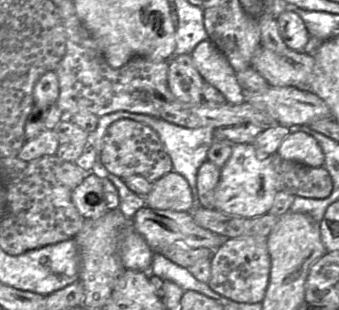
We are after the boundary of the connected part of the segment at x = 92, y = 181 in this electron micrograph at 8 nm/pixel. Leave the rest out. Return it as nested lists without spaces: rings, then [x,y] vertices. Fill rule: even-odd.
[[[89,173],[72,191],[71,199],[85,219],[100,218],[110,210],[103,192],[102,178],[94,173]]]

